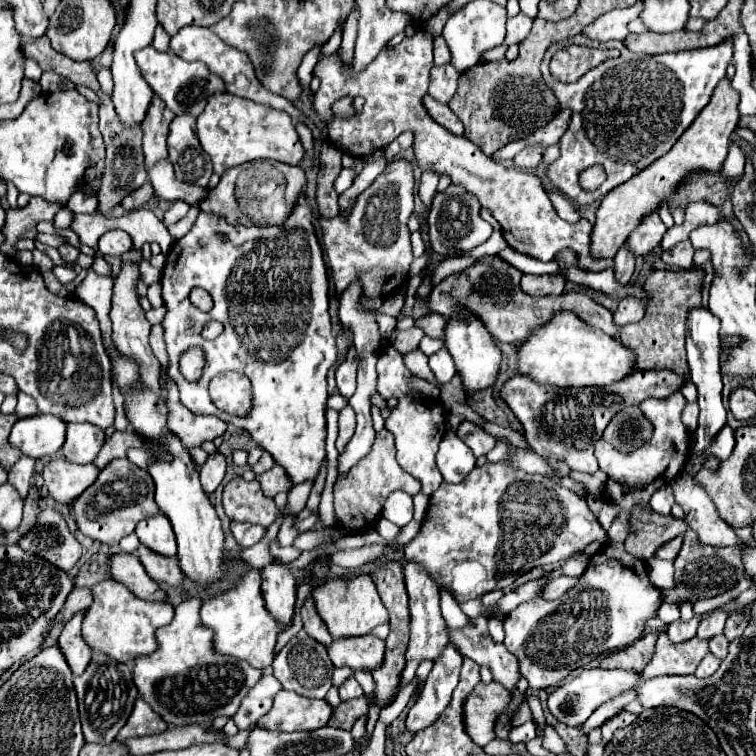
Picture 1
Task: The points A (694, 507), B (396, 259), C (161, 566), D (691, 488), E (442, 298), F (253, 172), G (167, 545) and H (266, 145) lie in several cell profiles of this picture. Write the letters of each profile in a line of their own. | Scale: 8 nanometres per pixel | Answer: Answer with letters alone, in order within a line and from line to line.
A D
B
C
E
F
G
H

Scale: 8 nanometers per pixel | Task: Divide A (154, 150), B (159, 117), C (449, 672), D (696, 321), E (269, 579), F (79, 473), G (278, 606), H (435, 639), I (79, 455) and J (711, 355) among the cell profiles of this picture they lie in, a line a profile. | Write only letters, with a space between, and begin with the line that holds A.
A B
C
D J
E G
F
H
I

